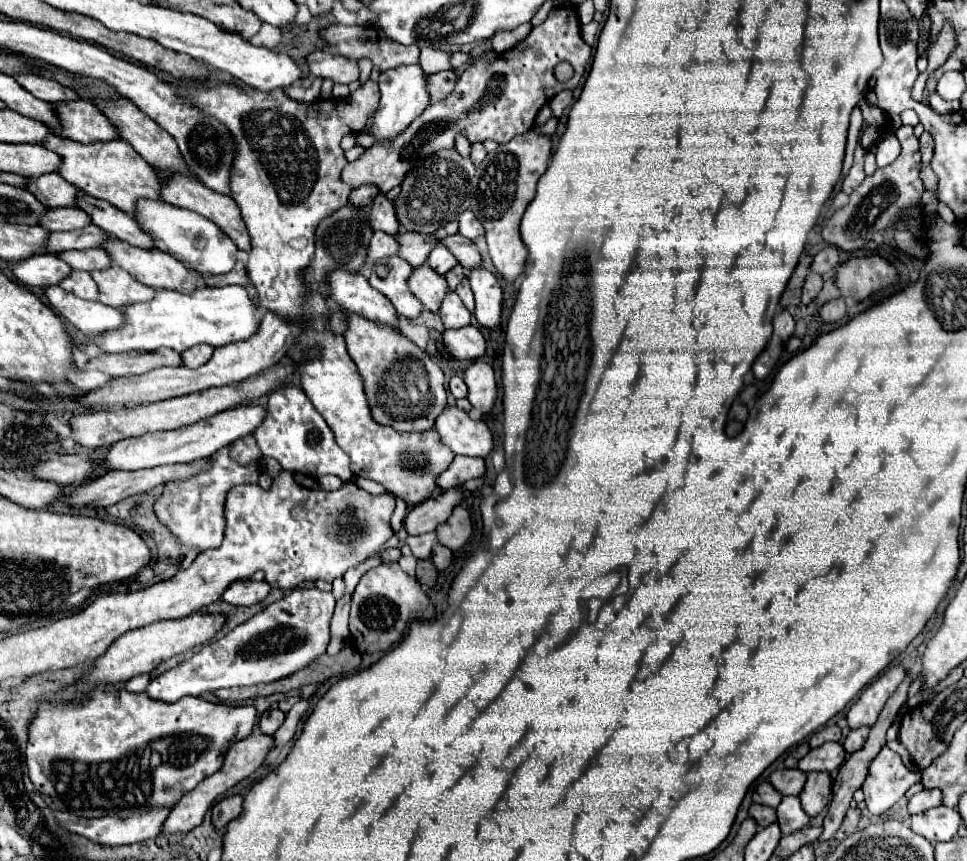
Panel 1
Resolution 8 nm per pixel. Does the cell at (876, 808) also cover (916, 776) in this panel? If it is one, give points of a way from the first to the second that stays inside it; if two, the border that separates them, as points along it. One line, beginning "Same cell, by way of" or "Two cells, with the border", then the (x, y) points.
Same cell, by way of (899, 790)

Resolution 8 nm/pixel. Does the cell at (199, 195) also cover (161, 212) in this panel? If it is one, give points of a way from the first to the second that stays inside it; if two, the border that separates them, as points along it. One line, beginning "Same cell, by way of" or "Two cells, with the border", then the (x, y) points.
Two cells, with the border (161, 200), (171, 203), (174, 207), (203, 215), (206, 219), (216, 223), (225, 233), (225, 236), (230, 237), (231, 240)

